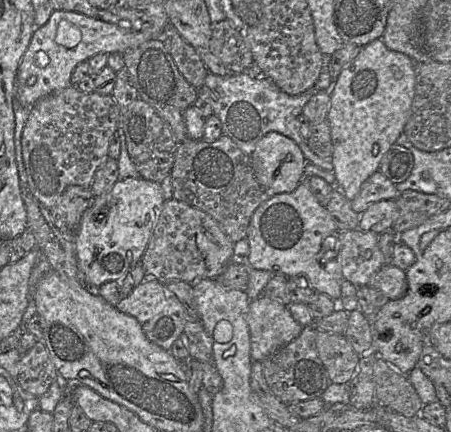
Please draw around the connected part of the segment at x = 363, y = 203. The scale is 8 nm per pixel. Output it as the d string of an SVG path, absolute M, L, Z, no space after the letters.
M377 170L363 183L358 195L351 200L351 208L362 214L371 204L381 200L395 200L398 195L395 184Z

